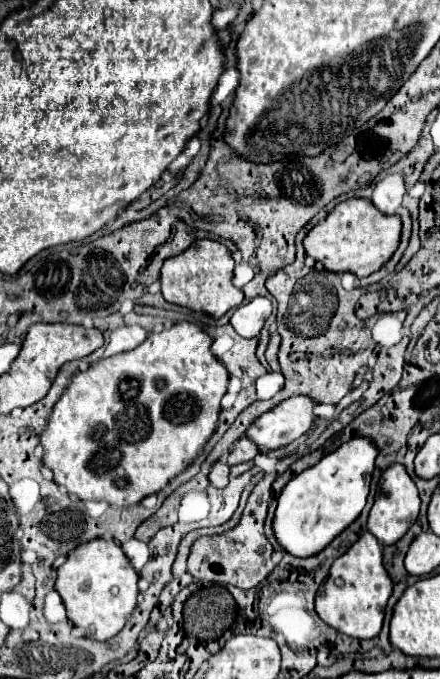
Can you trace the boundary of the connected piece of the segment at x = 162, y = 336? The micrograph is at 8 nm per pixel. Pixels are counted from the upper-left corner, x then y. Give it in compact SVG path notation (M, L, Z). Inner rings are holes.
M182 321L182 323L174 323L170 329L164 329L160 333L150 333L146 337L146 341L140 343L132 351L126 351L126 353L120 353L120 355L114 355L108 359L100 359L94 365L90 365L86 371L76 373L72 377L70 385L66 387L66 391L62 393L62 397L56 401L52 415L48 419L48 425L40 437L40 445L44 447L42 463L44 463L44 467L48 467L54 473L54 481L58 485L66 487L66 491L70 495L76 495L82 501L106 501L114 507L132 507L132 505L140 503L146 495L152 495L152 493L158 493L160 489L164 489L164 485L170 479L174 479L178 473L182 473L188 467L188 463L202 451L206 441L216 431L216 421L218 421L218 413L220 413L220 399L226 393L226 385L228 385L228 371L210 353L210 345L212 345L212 337L208 333L204 333L194 323Z

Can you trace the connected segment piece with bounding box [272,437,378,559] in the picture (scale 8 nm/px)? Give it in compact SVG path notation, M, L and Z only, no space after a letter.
M356 437L288 481L278 497L272 521L274 537L286 553L300 559L320 553L362 513L370 491L376 455L378 449L374 449L370 439Z

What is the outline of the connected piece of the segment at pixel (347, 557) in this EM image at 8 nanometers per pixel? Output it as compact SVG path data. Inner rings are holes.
M364 533L342 557L338 557L316 595L316 613L330 627L356 639L372 639L380 633L384 609L392 595L392 579L382 563L382 545L372 533Z

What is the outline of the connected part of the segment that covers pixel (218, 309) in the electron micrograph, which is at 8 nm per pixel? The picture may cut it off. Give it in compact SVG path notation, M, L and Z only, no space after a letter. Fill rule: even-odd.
M200 239L190 245L184 253L170 257L160 271L162 295L168 303L188 307L192 311L208 313L214 319L220 319L226 311L238 307L244 299L244 293L232 285L234 259L230 251L212 239Z

